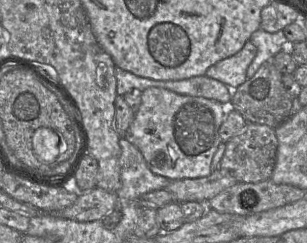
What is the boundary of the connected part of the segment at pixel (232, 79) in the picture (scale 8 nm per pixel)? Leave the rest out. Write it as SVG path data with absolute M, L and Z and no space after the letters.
M248 40L235 55L210 66L205 76L222 82L230 89L235 89L246 81L247 68L253 61L256 52L256 46Z

